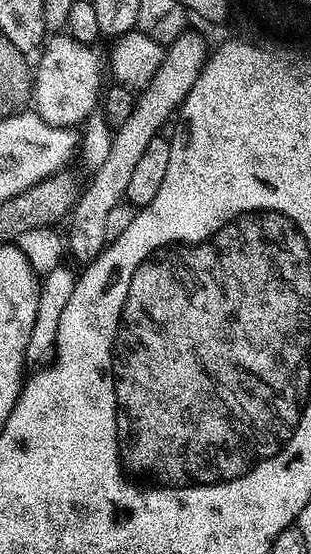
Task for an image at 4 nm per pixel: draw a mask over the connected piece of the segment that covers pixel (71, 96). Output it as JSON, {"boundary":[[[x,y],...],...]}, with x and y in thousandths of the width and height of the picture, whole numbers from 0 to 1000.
{"boundary":[[[167,63],[151,88],[145,79],[122,96],[125,117],[106,123],[106,200],[174,231],[238,233],[322,186],[318,101],[286,81],[215,63]]]}

